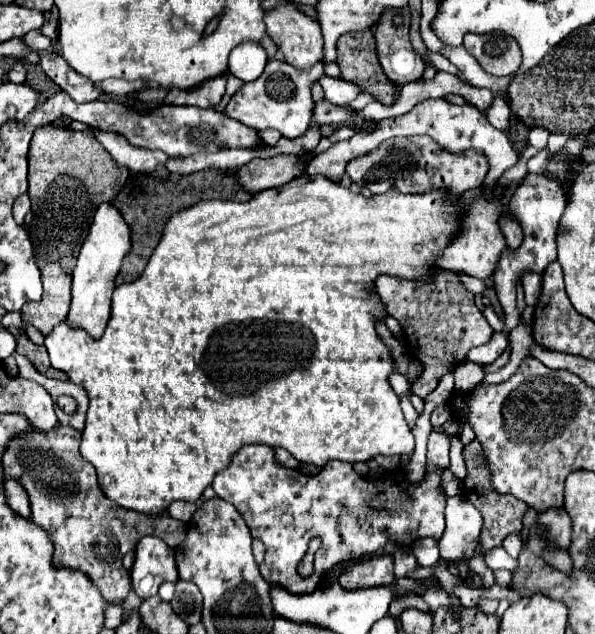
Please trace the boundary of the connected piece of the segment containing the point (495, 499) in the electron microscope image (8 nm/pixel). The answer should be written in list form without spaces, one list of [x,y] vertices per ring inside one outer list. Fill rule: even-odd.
[[[477,440],[463,446],[463,458],[465,458],[465,466],[467,466],[467,476],[463,480],[463,490],[467,490],[465,496],[475,504],[475,508],[479,508],[479,512],[483,516],[483,530],[481,530],[481,536],[479,536],[479,546],[481,546],[481,552],[487,554],[489,550],[501,546],[505,536],[523,530],[523,516],[529,510],[529,506],[523,504],[521,500],[517,500],[515,496],[495,494],[495,490],[493,490],[493,486],[487,478],[487,468],[479,460],[481,458],[479,454],[481,454],[481,446],[479,446]]]

